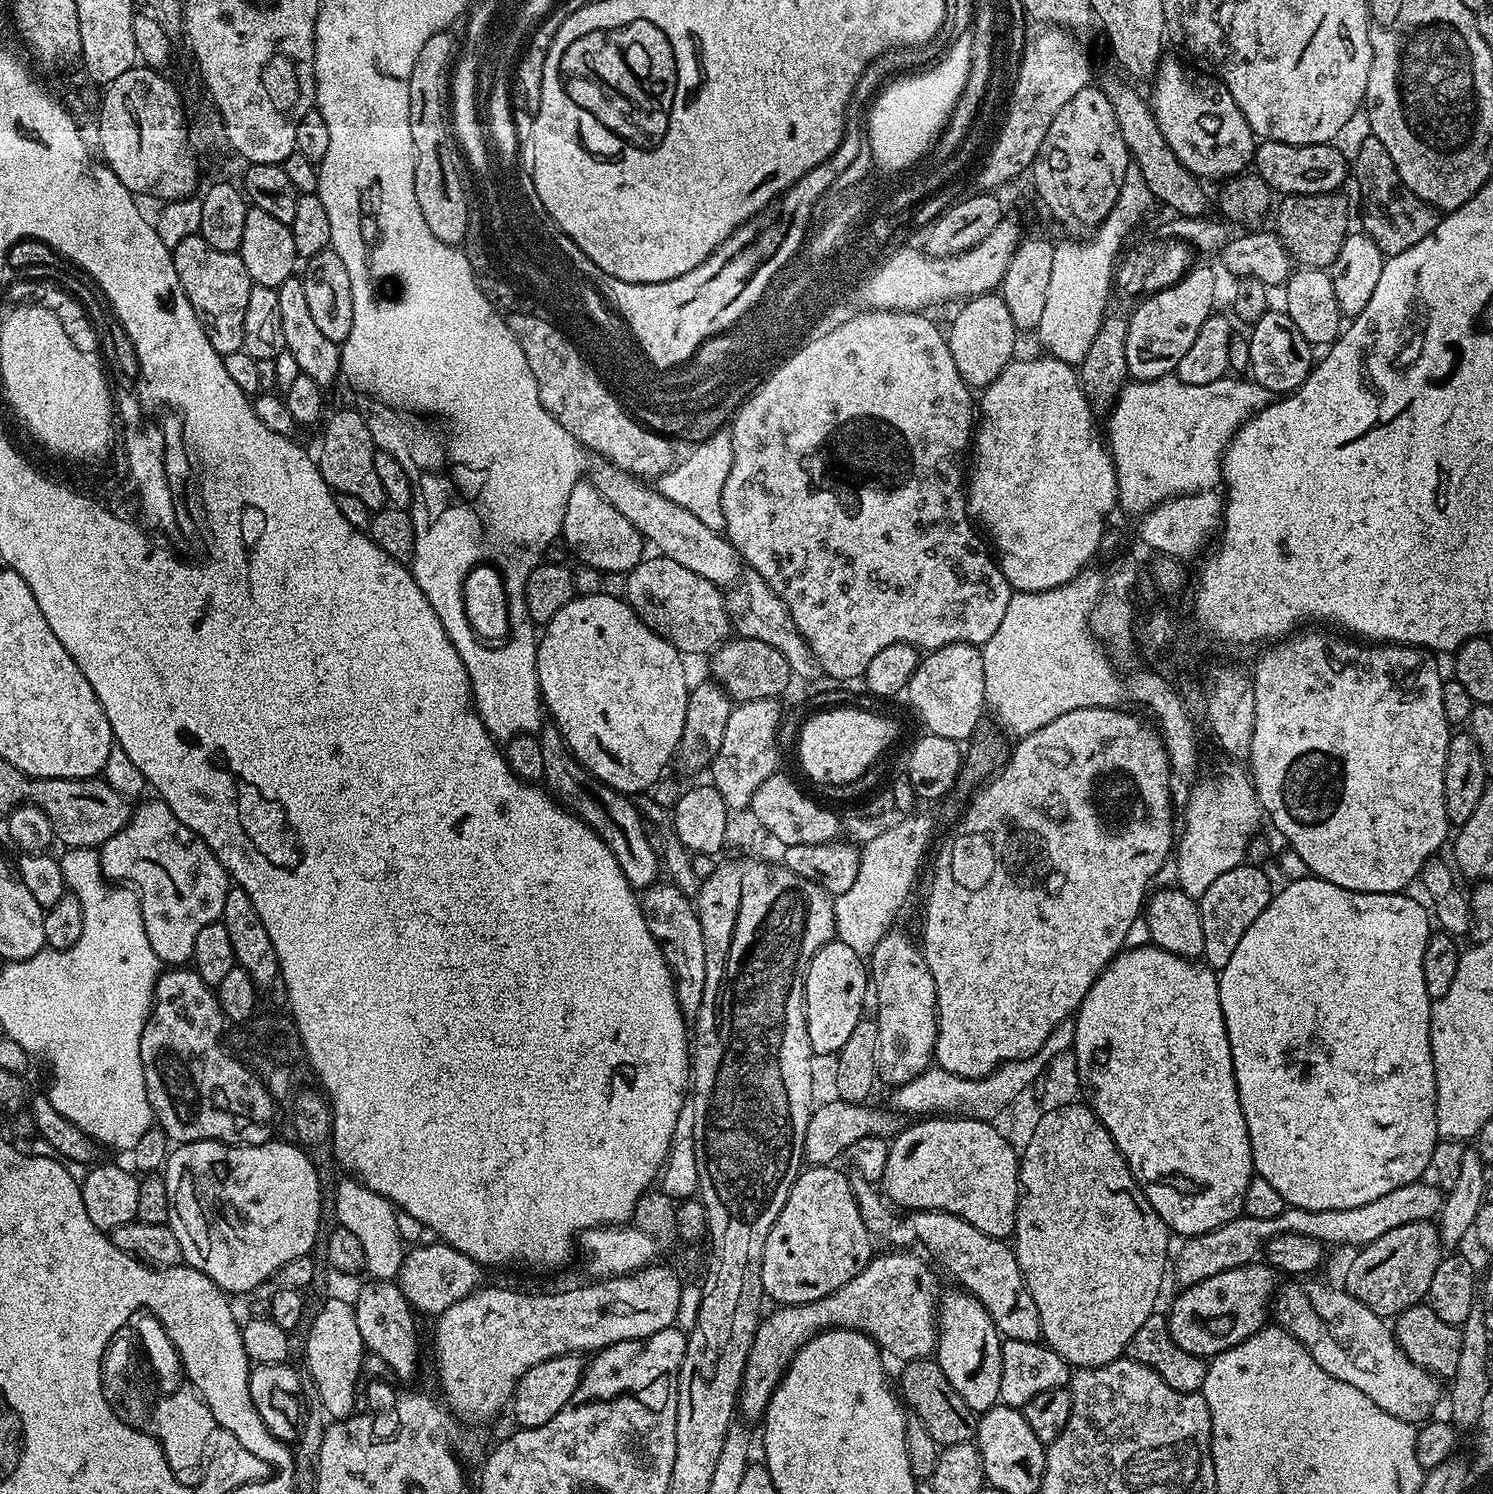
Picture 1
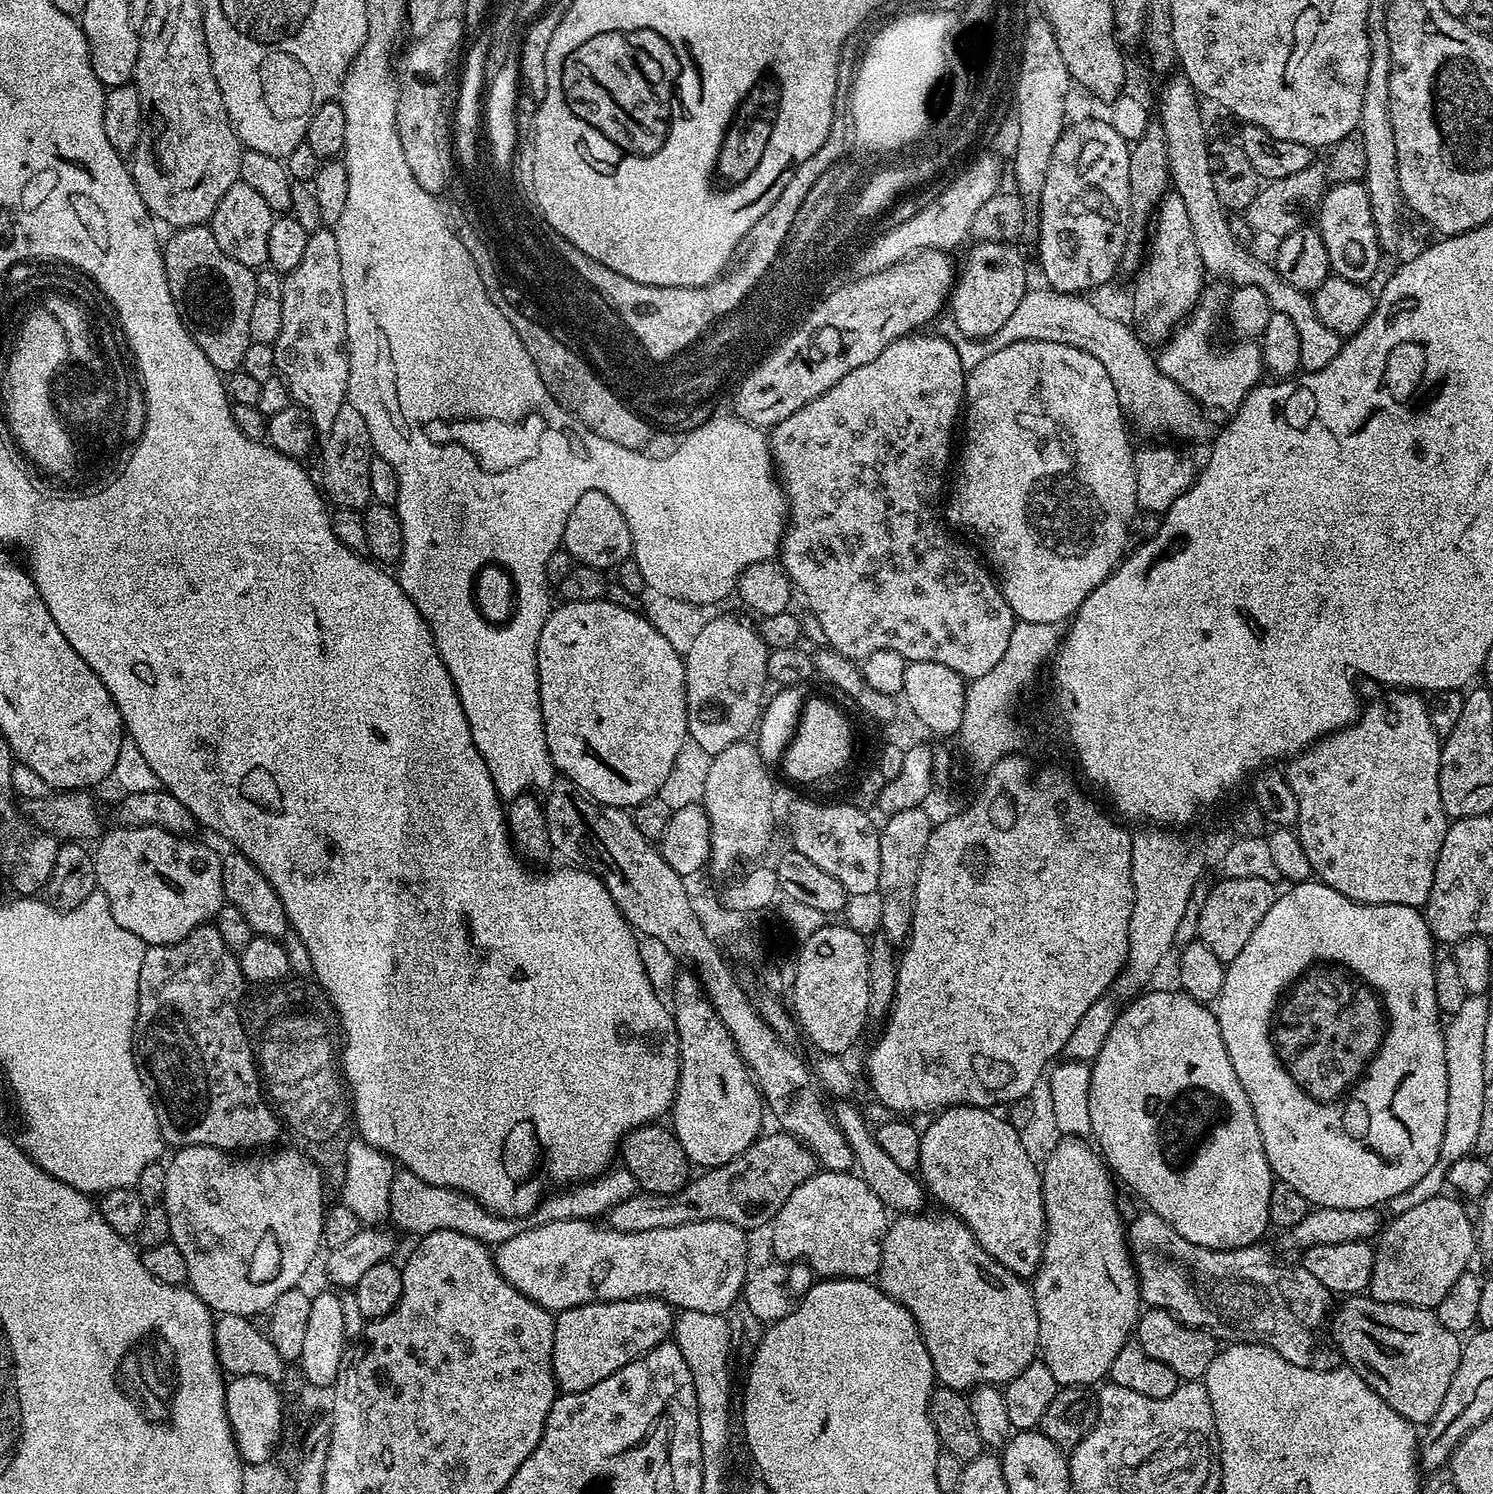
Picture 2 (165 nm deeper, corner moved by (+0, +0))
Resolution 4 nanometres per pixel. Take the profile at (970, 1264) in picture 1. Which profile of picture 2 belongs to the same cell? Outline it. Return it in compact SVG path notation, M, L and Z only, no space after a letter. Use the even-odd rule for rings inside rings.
M848 1098L841 1099L837 1108L834 1108L834 1119L842 1130L846 1142L850 1142L850 1150L858 1174L870 1186L874 1194L878 1195L878 1200L884 1204L889 1211L898 1214L916 1214L926 1201L926 1189L913 1173L902 1170L890 1157L886 1155L886 1150L878 1146L878 1138L867 1115L853 1101Z

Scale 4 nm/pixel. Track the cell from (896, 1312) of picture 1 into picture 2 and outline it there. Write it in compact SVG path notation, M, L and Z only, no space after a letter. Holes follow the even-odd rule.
M900 1214L889 1223L878 1273L880 1288L891 1300L897 1300L910 1310L930 1354L936 1380L943 1387L967 1393L977 1386L1009 1384L1038 1356L1038 1310L1031 1287L1021 1277L1013 1276L1006 1266L990 1258L973 1238L972 1231L955 1214L924 1215Z

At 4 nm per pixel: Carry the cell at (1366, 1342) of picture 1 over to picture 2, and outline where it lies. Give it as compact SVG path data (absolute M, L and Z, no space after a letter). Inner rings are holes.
M1141 1210L1126 1228L1128 1238L1128 1250L1132 1254L1132 1263L1136 1265L1136 1277L1140 1280L1140 1299L1148 1308L1164 1308L1171 1316L1176 1317L1182 1324L1187 1324L1190 1328L1198 1328L1208 1333L1209 1336L1216 1337L1220 1342L1231 1342L1234 1344L1265 1344L1268 1348L1272 1348L1278 1354L1282 1354L1282 1358L1286 1358L1286 1362L1294 1362L1294 1366L1302 1366L1303 1368L1331 1368L1334 1360L1333 1353L1320 1352L1320 1327L1325 1327L1326 1321L1330 1316L1330 1304L1328 1308L1328 1299L1330 1293L1326 1286L1322 1286L1322 1282L1318 1282L1318 1278L1314 1278L1314 1274L1310 1274L1303 1266L1291 1268L1288 1264L1276 1264L1276 1260L1270 1253L1264 1249L1264 1246L1253 1246L1250 1248L1235 1248L1234 1250L1214 1250L1206 1246L1198 1246L1194 1242L1186 1242L1186 1238L1182 1238L1182 1234L1178 1234L1178 1230L1174 1230L1174 1226L1170 1226L1162 1218L1158 1218L1158 1214Z

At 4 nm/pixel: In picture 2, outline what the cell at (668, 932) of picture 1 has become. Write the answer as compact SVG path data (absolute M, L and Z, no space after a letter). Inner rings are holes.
M684 970L676 976L672 984L672 1000L670 1011L676 1019L676 1033L680 1043L680 1077L676 1087L676 1100L670 1109L670 1128L685 1151L686 1158L700 1170L717 1168L734 1158L738 1158L761 1135L760 1127L766 1117L766 1105L752 1079L748 1065L736 1051L734 1038L730 1038L730 1030L722 1026L722 1018L714 1010L714 1006L704 994L695 972Z

